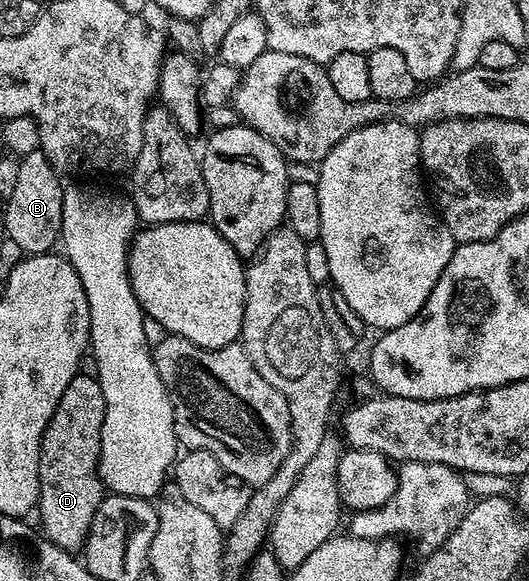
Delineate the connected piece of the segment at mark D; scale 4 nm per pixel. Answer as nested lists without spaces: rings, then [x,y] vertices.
[[[80,373],[73,377],[73,381],[69,381],[69,385],[65,385],[65,393],[61,393],[61,401],[57,401],[57,409],[47,423],[41,441],[37,516],[43,522],[42,534],[45,538],[72,553],[78,552],[87,540],[87,531],[105,494],[103,480],[99,477],[101,425],[104,421],[105,397],[101,393],[98,378],[91,373]]]

